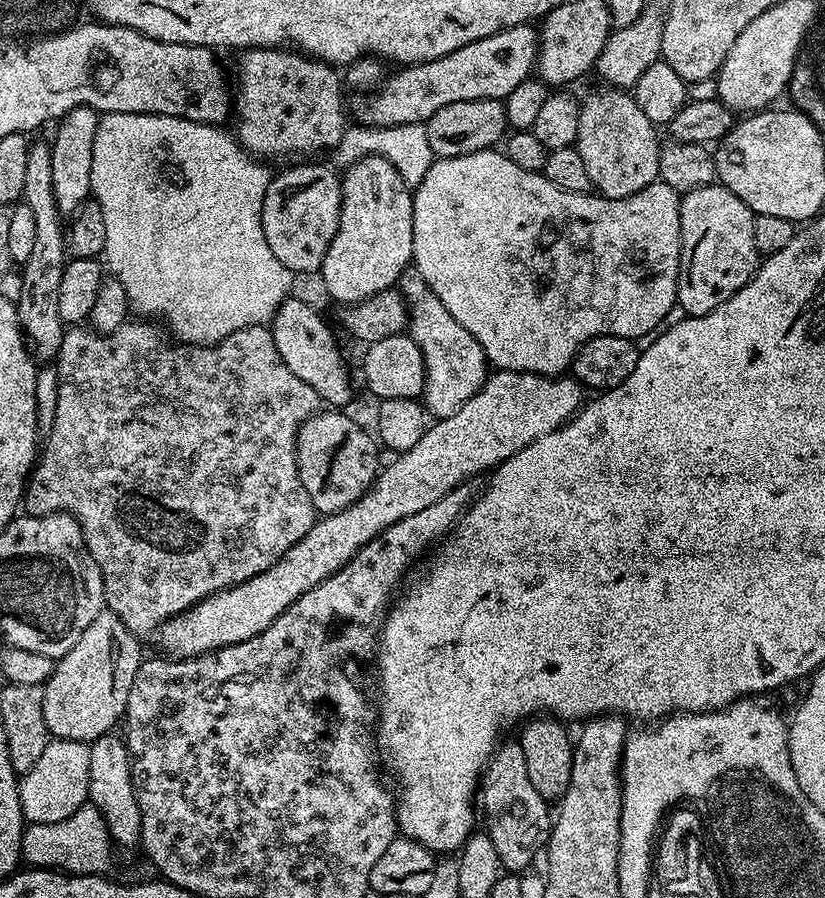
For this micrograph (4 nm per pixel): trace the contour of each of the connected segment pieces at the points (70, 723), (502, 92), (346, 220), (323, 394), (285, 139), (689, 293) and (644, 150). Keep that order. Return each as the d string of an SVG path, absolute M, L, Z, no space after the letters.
M107 610L97 614L94 622L82 630L82 638L78 638L67 654L55 661L50 678L42 686L42 718L46 718L48 731L55 739L88 744L100 736L109 735L119 720L121 723L124 707L130 698L130 686L134 686L134 674L138 674L140 669L140 644L141 641L124 625L122 618Z
M531 23L504 28L442 58L401 67L389 80L387 77L378 90L365 91L361 100L353 104L351 101L351 115L353 112L359 123L367 124L370 128L385 128L425 123L434 113L442 110L442 106L450 106L450 102L503 101L510 90L514 90L514 86L533 75L537 51L538 32Z
M367 156L350 166L340 182L340 221L338 230L326 250L326 258L318 273L324 279L324 288L337 300L337 305L361 304L380 292L389 291L392 284L409 271L414 246L414 214L410 186L386 158Z
M289 298L283 300L270 322L274 346L282 354L282 362L290 366L293 374L298 374L306 386L311 386L314 394L333 409L340 410L352 400L352 376L348 364L340 353L340 344L332 334L327 322L304 300Z
M250 48L241 56L244 57L240 60L240 93L237 91L234 96L234 136L248 155L264 162L280 160L283 156L312 158L315 152L327 153L340 145L346 127L346 100L344 104L341 73L339 76L333 65L324 60L313 60L295 50L278 48Z
M717 182L680 197L680 277L676 303L681 313L705 316L752 280L762 257L754 246L756 216L731 190Z
M624 90L592 92L580 100L576 153L590 174L592 188L608 200L621 200L638 194L646 186L657 183L660 175L662 140L656 137L657 125L642 114L635 95Z

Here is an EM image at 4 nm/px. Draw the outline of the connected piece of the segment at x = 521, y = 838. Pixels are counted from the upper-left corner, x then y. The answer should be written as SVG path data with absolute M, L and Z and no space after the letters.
M505 739L493 752L482 777L482 820L485 820L488 836L494 842L494 850L498 850L500 867L508 874L524 874L524 871L536 860L536 855L545 851L548 838L552 834L553 813L550 811L549 801L534 790L530 783L530 773L526 770L526 758L522 758L522 746L515 739Z

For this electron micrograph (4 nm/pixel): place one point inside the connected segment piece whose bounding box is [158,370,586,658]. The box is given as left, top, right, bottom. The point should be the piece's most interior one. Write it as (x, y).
(512, 409)

